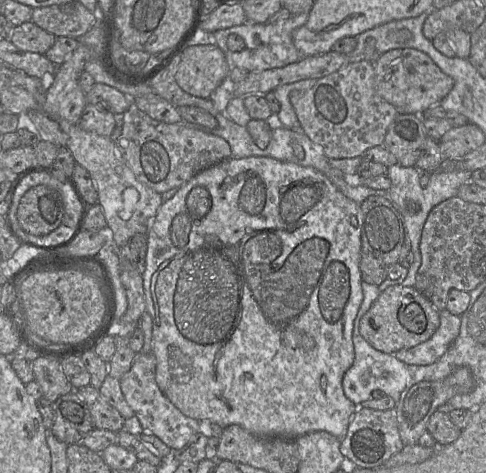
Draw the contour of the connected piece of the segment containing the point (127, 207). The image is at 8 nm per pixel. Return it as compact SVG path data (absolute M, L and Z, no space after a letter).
M58 120L60 128L68 135L66 147L77 164L84 167L92 177L98 193L98 204L102 207L107 233L121 248L138 233L148 233L148 222L154 219L163 203L162 195L136 179L123 161L115 141L109 136L81 129L77 124Z

